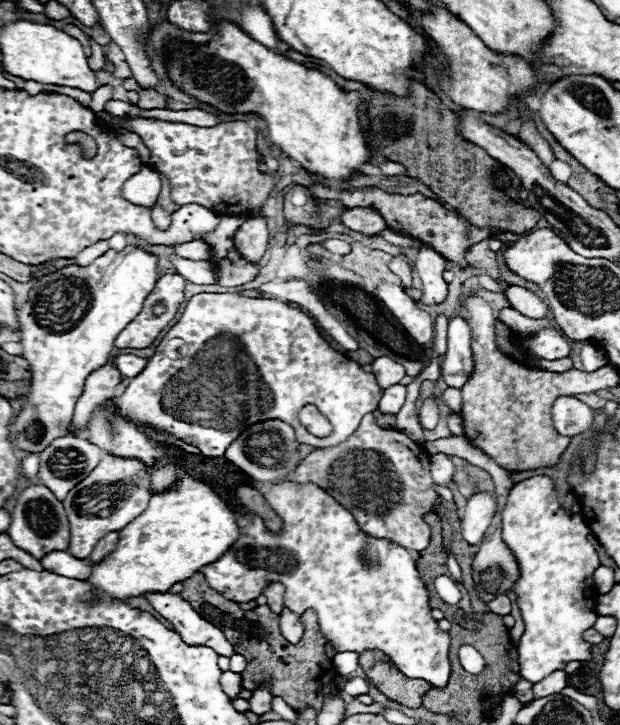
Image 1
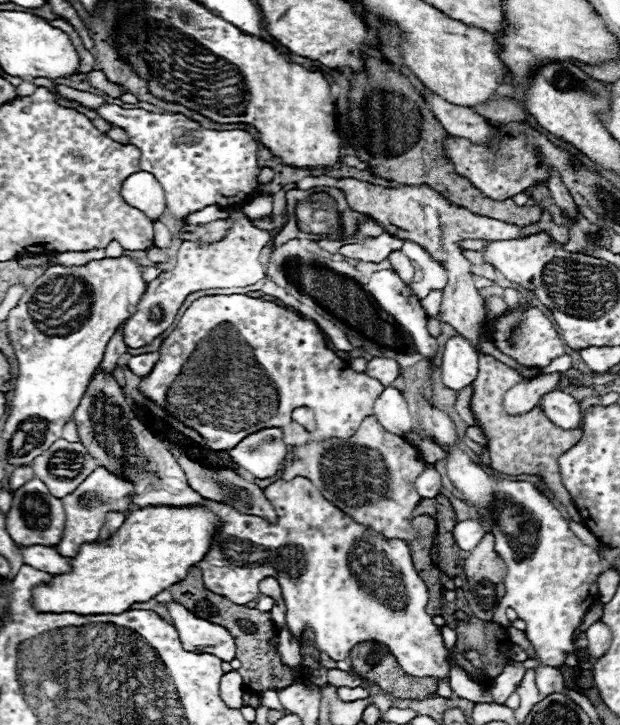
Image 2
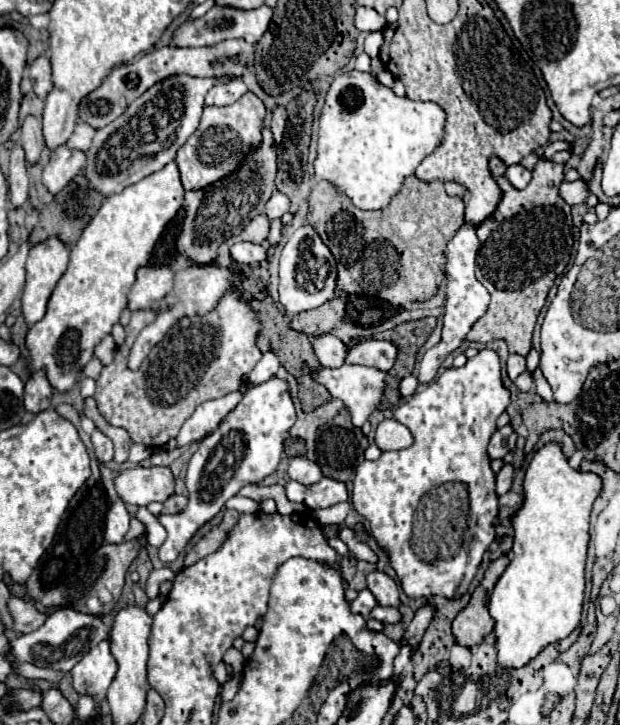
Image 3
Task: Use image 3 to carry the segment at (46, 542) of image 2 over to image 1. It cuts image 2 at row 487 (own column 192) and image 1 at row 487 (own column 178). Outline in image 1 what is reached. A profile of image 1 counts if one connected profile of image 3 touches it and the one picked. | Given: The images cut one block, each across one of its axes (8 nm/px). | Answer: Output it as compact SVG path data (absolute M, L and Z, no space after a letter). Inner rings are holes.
M34 484L24 488L16 498L8 536L18 548L30 552L38 560L40 556L44 556L44 552L66 550L70 540L70 526L68 526L68 518L66 518L62 502L56 500L56 496L44 484Z

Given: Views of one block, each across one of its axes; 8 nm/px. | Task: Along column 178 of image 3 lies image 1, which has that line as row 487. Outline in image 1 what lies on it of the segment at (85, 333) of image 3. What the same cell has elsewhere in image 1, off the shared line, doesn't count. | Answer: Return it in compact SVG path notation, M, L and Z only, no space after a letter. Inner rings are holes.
M182 476L180 484L176 484L172 492L164 492L160 496L154 494L148 508L120 530L120 540L116 548L98 564L90 564L92 574L86 582L116 600L144 596L144 592L146 594L166 592L176 582L188 580L188 576L198 572L204 564L218 560L236 542L238 534L240 534L240 528L234 520L234 512L228 510L228 506L220 500L220 496L204 482L194 480L192 476Z

